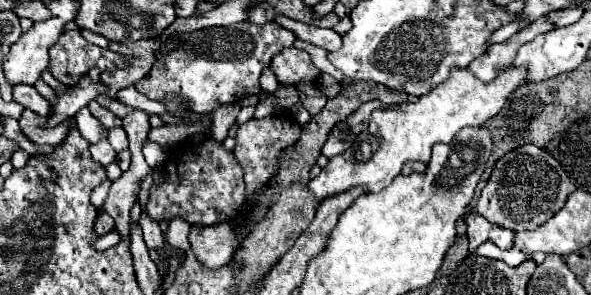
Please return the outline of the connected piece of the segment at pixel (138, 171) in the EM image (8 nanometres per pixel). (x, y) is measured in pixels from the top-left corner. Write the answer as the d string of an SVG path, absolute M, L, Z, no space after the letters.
M130 149L130 153L132 153L130 169L112 183L110 193L104 201L110 209L106 213L116 221L116 227L122 237L128 235L128 219L130 219L130 209L136 203L136 187L142 181L142 177L151 171L147 162L144 161L142 149Z

